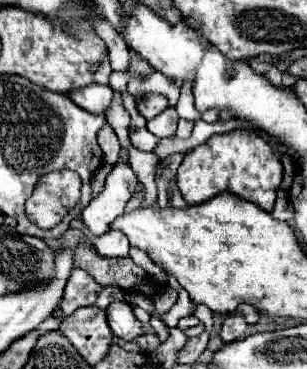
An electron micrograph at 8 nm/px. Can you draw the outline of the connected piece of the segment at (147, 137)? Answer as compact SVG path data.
M135 113L135 115L131 115L131 117L133 117L135 123L139 123L139 131L135 131L135 135L131 135L131 143L133 143L135 147L139 147L141 151L153 153L155 147L159 145L159 137L155 137L153 133L147 131L147 127L145 127L145 119L143 119L139 113Z

